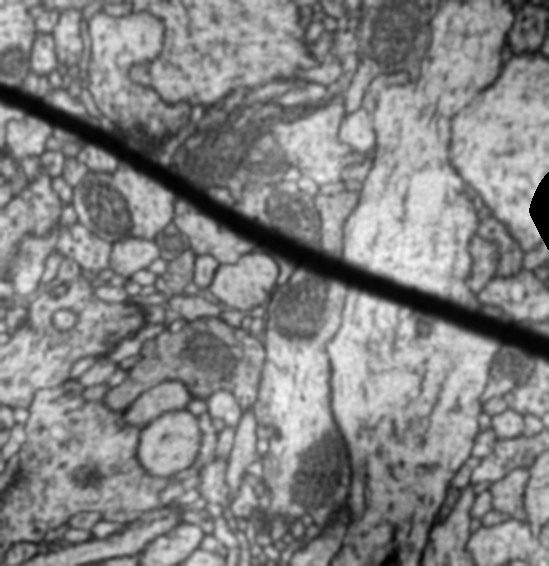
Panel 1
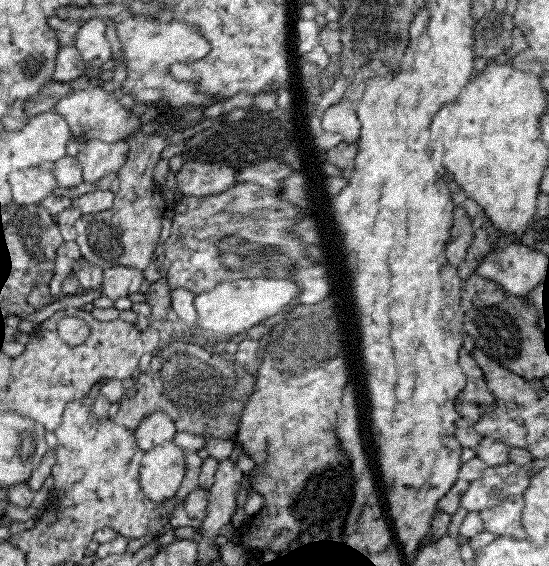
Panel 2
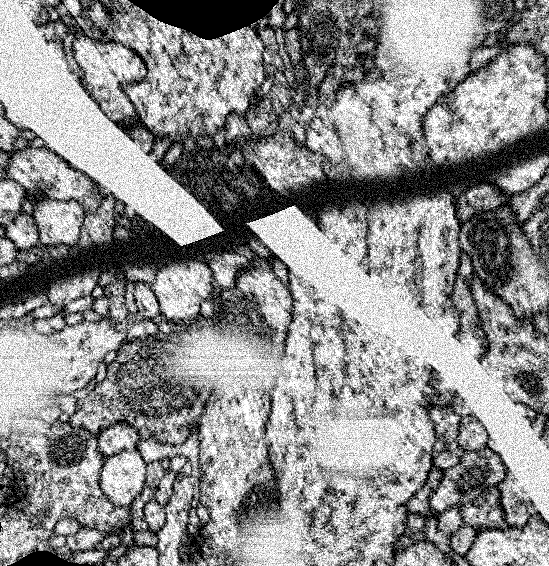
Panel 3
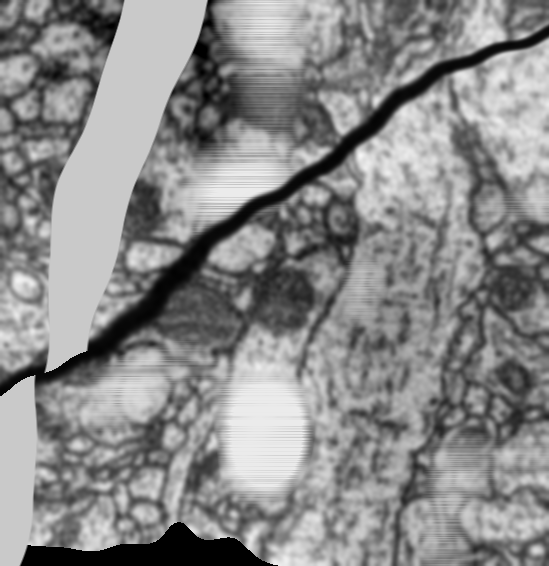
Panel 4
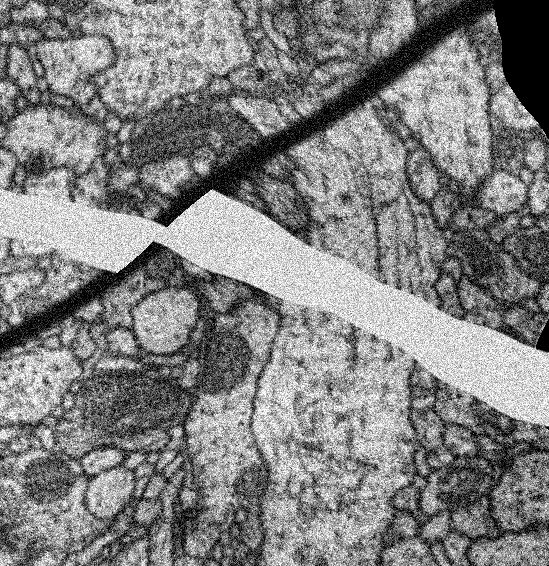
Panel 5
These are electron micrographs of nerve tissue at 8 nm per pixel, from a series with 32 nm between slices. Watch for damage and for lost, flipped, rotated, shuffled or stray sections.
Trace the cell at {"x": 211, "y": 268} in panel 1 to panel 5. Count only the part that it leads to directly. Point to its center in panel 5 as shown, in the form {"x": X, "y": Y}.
{"x": 122, "y": 340}

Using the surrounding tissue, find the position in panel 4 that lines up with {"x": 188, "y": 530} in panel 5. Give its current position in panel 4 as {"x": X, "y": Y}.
{"x": 200, "y": 480}

